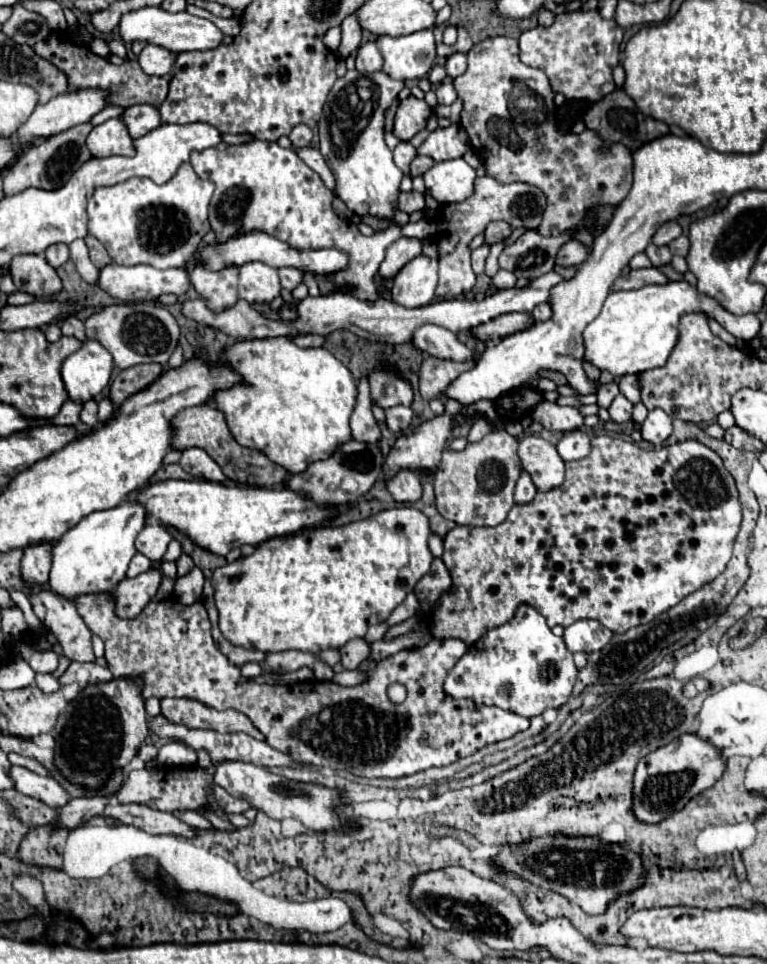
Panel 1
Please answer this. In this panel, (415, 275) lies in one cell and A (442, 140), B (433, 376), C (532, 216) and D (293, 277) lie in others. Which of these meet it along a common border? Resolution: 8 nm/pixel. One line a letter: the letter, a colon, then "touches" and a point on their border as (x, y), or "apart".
A: apart
B: apart
C: touches (438, 279)
D: apart

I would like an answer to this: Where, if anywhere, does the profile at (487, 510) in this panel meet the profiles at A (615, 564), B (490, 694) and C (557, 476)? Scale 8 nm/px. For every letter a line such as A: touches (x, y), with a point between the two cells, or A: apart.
A: touches (485, 525)
B: apart
C: touches (518, 456)

